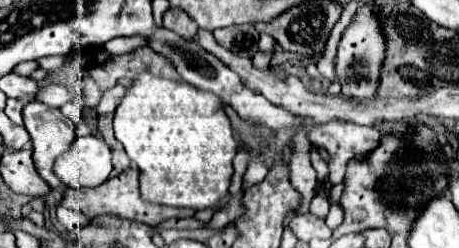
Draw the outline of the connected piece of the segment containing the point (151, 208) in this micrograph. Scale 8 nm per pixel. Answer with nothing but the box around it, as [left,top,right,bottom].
[62,167,196,225]

